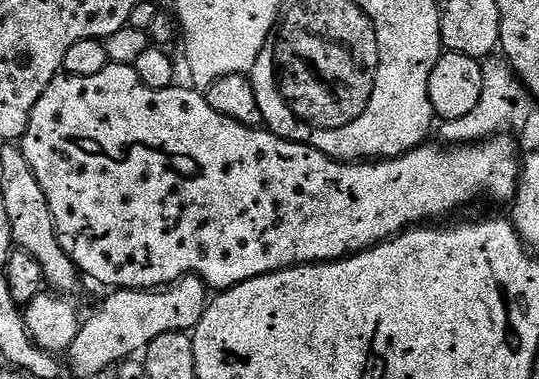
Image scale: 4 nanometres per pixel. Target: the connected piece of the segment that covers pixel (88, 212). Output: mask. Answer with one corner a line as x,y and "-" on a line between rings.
109,63
105,69
98,71
98,75
86,75
85,77
70,77
67,75
57,75
50,83
50,87
46,87
46,91
42,91
42,99
38,99
38,103
34,103
34,111
30,115
30,123
26,127
22,138
22,148
26,159
30,159
30,167
34,167
34,175
38,175
38,183
42,183
42,191
46,194
46,203
50,203
50,215
54,219
54,227
56,228
56,238
62,247
62,251
66,251
68,258
76,265
77,270
81,274
84,273
88,277
93,277
100,285
112,285
113,290
117,289
158,289
176,284
182,277
195,275
200,277
204,284
212,291
223,291
233,289
236,285
246,283
255,277
261,277
267,273
277,273
280,269
291,269
294,265
314,265
321,261
339,261
342,257
351,257
354,253
363,253
365,249
373,249
375,245
380,245
384,241
389,241
391,237
399,237
401,233
413,228
423,226
425,223
436,223
439,217
448,217
451,213
459,211
463,205
468,205
471,201
476,201
480,196
493,197
496,201
511,202
516,195
516,184
520,181
520,167
522,164
522,153
516,150
516,145
511,141
511,136
497,135
487,141
473,143
471,145
461,145
446,148
443,144
425,143
419,145
416,149
411,149
409,153
403,153
401,157
390,157
387,159
377,160
375,163
349,163
347,161
334,161
331,157
327,157
322,151
318,151
309,145
303,145
297,141
288,141
284,137
279,137
277,133
269,131
264,127
253,127
243,125
234,119
230,119
226,115
222,115
218,111
214,111
214,107
210,107
207,96
203,92
197,91
195,88
180,89
181,87
173,87
171,89
151,89
146,87
146,83
142,83
142,79
138,79
135,68
131,65
114,65

